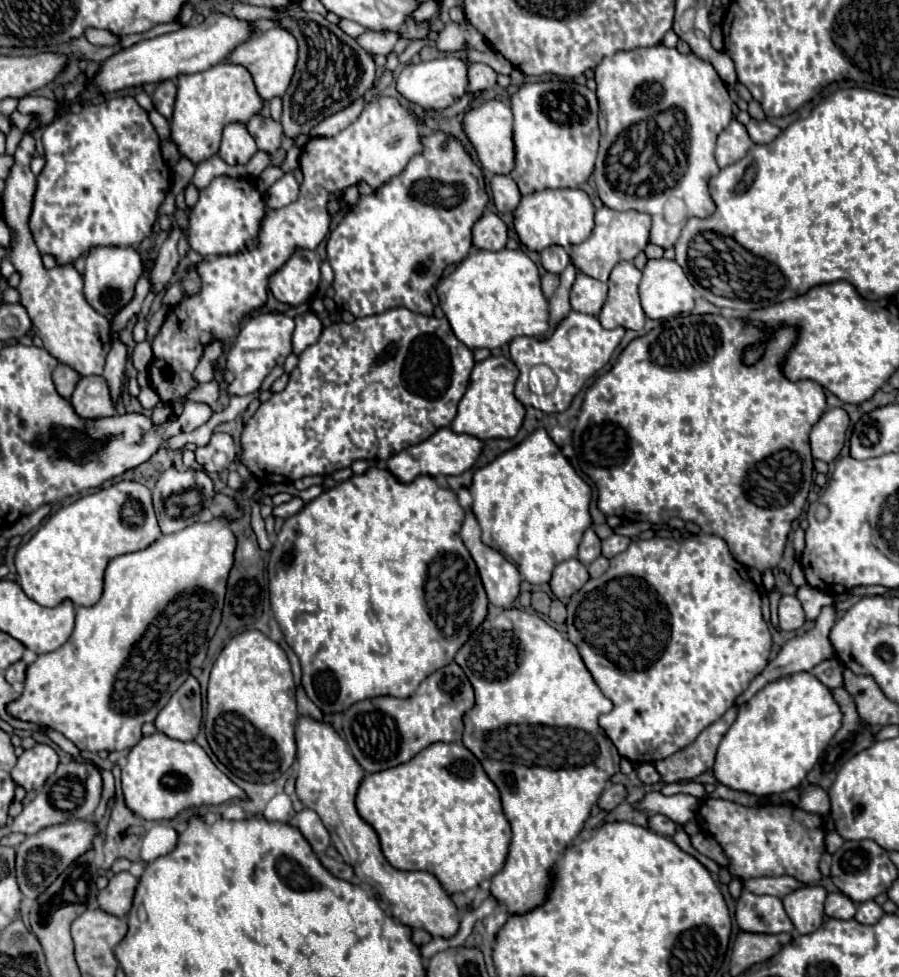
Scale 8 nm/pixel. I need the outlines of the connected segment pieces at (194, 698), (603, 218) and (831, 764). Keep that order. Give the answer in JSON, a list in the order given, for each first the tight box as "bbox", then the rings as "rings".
[{"bbox":[156,676,202,742],"rings":[[[190,676],[170,698],[170,702],[160,710],[156,718],[156,728],[170,738],[192,742],[198,736],[202,724],[202,696],[200,684]]]},{"bbox":[570,206,650,282],"rings":[[[604,206],[596,212],[596,226],[594,226],[590,238],[572,246],[570,262],[580,272],[606,282],[616,262],[634,260],[634,256],[644,250],[644,246],[648,244],[648,232],[650,232],[650,216],[648,214],[638,212],[638,210],[618,212],[618,210]]]},{"bbox":[800,688,876,790],"rings":[[[836,688],[836,690],[834,690],[834,698],[836,698],[836,702],[840,704],[840,708],[842,708],[842,712],[844,712],[842,728],[836,732],[836,736],[834,736],[832,742],[828,744],[826,752],[824,752],[822,758],[818,760],[818,764],[810,770],[810,774],[806,776],[806,780],[800,784],[800,790],[804,790],[804,784],[806,784],[806,782],[816,782],[816,784],[820,784],[822,788],[830,788],[832,782],[834,782],[834,778],[836,778],[836,772],[842,768],[842,764],[848,762],[848,760],[850,760],[852,756],[856,756],[858,752],[862,752],[864,748],[870,748],[870,746],[876,742],[874,732],[872,732],[872,726],[866,724],[866,722],[860,718],[860,714],[858,714],[858,710],[856,710],[856,704],[854,704],[854,700],[852,700],[852,694],[850,694],[848,690],[844,690],[844,688]]]}]

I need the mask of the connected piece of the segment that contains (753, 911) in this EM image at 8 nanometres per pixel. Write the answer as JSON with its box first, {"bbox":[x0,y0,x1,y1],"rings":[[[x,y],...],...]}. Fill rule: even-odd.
{"bbox":[736,890,794,934],"rings":[[[742,890],[736,900],[736,924],[742,932],[752,934],[782,934],[792,932],[794,924],[788,918],[784,904],[776,896],[760,896]]]}

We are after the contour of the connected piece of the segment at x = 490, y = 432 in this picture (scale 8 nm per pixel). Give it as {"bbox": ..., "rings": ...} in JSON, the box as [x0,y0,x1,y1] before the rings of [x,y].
{"bbox":[452,356,524,440],"rings":[[[490,356],[476,362],[470,374],[468,388],[458,402],[458,416],[452,422],[456,434],[468,434],[478,440],[488,438],[514,438],[524,420],[524,406],[514,396],[514,384],[518,380],[518,368],[504,356]]]}

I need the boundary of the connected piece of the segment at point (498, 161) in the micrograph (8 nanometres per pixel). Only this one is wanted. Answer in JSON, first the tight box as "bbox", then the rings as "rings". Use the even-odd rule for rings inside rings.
{"bbox":[464,100,514,174],"rings":[[[486,100],[464,116],[464,130],[472,142],[480,164],[492,174],[510,174],[514,168],[514,140],[512,140],[512,110],[500,100]]]}

